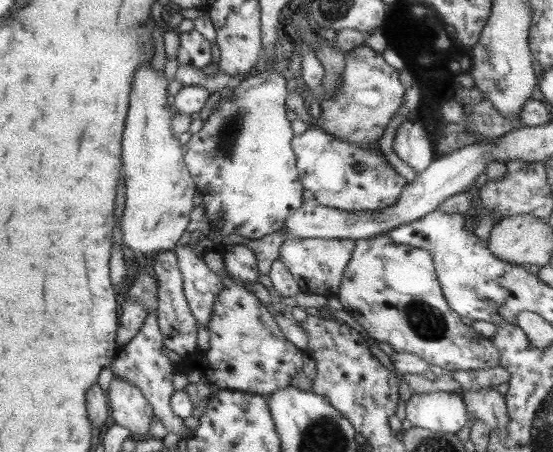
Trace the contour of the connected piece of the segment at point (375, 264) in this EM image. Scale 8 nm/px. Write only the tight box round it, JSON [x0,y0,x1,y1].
[336,234,499,372]

